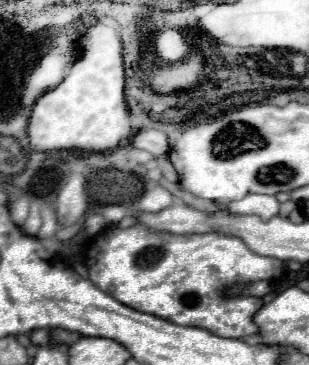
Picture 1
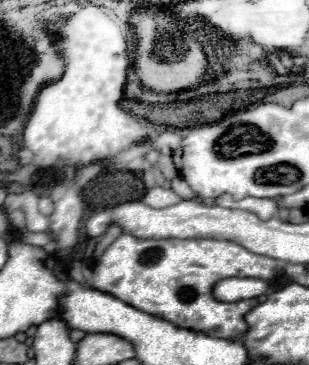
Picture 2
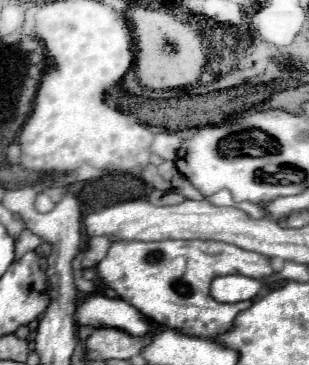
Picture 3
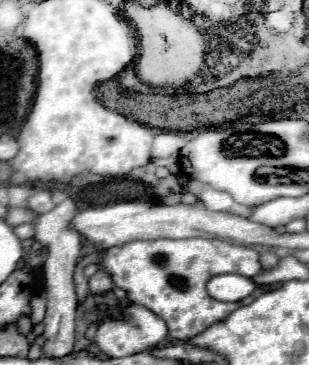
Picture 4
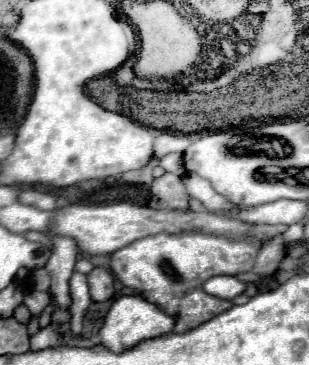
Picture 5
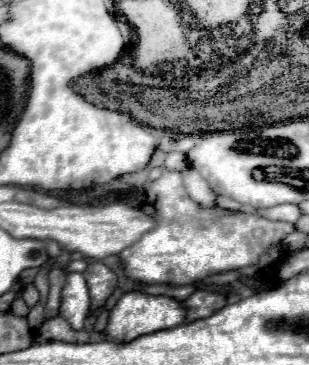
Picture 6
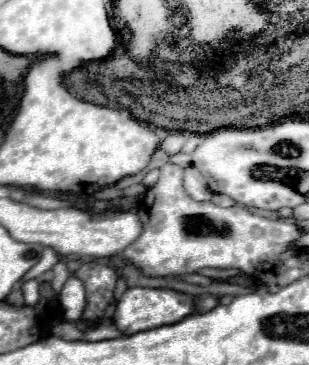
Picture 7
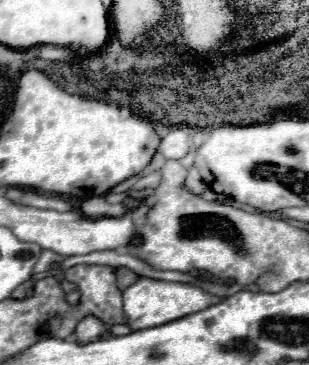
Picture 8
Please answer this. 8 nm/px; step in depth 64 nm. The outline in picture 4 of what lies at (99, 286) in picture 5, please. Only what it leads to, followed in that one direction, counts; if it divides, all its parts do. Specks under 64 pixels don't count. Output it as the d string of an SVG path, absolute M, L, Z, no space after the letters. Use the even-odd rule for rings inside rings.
M98 270L92 278L90 278L90 292L92 294L106 294L112 290L112 280L104 270Z

